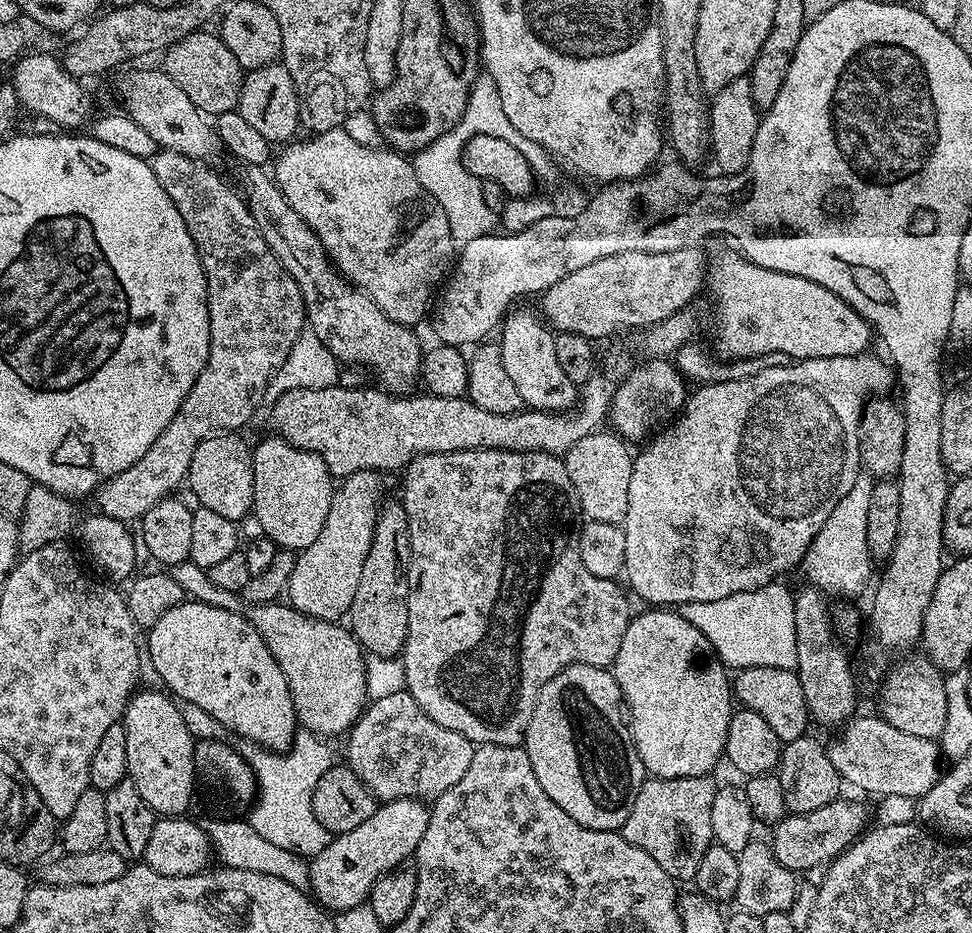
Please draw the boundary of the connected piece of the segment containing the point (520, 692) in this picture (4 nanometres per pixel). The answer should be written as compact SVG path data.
M497 448L435 452L411 460L408 467L403 469L402 476L402 503L410 530L408 633L402 653L406 670L406 691L430 718L434 718L434 722L438 722L438 726L446 726L446 730L462 734L467 740L472 741L473 745L521 747L530 722L530 714L534 714L534 706L538 702L538 694L542 694L542 686L546 686L550 678L554 678L571 664L611 669L618 654L618 646L622 646L622 634L626 634L628 623L634 615L634 609L628 605L629 593L623 587L620 589L616 580L598 578L598 574L590 574L590 570L586 570L582 554L578 550L578 538L582 527L580 503L578 494L574 494L570 474L566 474L566 466L561 457L551 456L548 452L511 452Z

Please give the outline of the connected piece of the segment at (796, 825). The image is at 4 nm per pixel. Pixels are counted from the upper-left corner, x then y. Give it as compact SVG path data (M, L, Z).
M837 798L818 810L810 810L810 814L793 812L785 815L771 829L770 847L774 858L778 858L778 862L782 862L782 866L786 866L791 872L803 874L811 868L823 869L842 855L855 840L860 839L870 824L870 808L868 812L866 805L859 804L856 800L844 799Z

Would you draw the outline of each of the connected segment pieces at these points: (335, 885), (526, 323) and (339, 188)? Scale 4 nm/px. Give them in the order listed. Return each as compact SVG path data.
M385 800L366 822L333 835L308 865L307 887L316 903L336 914L365 903L378 878L415 857L418 842L426 834L429 811L429 805L422 800Z
M519 308L509 311L498 332L502 366L506 366L514 387L518 394L522 394L522 402L529 409L537 412L567 412L577 403L578 385L566 378L558 363L553 329L543 319Z
M343 127L331 128L329 132L317 132L309 135L307 138L309 140L297 139L295 142L289 143L283 149L285 152L281 156L279 153L275 157L274 165L276 164L276 172L274 171L274 179L276 185L282 190L286 202L290 202L290 206L294 206L294 214L298 214L298 218L302 218L302 222L306 222L306 226L310 226L310 230L314 230L314 234L318 234L322 246L328 251L328 259L332 261L336 271L353 288L359 288L361 292L368 295L380 307L382 314L386 314L390 319L399 324L416 326L416 323L424 315L424 319L429 315L430 309L434 304L434 297L437 295L442 281L449 275L450 269L454 264L452 231L450 230L450 222L446 222L446 214L442 214L442 206L438 206L438 202L425 190L422 182L418 182L418 174L414 170L412 160L407 155L395 150L385 150L380 146L368 147L359 142L354 142L354 139L344 132Z

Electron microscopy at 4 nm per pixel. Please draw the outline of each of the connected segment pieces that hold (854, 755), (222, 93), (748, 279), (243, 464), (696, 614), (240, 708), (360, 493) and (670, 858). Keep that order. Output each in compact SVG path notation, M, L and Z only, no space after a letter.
M873 714L873 716L857 715L843 725L840 734L841 736L833 744L827 745L827 749L830 762L834 762L834 770L838 770L840 779L845 785L853 784L854 787L861 788L862 791L876 796L875 798L885 796L919 798L925 796L940 780L942 751L939 743L930 738L918 738L915 734L902 734L902 730L890 726L890 722L886 722L879 714Z
M208 31L191 32L184 40L177 40L168 47L162 56L162 71L186 90L190 102L194 102L200 112L215 118L224 112L237 111L246 72L238 58L230 54L230 46L226 46L215 31Z
M739 251L720 252L706 264L706 288L716 299L716 348L721 357L729 361L750 360L769 356L771 352L782 354L793 361L814 358L842 358L859 356L869 351L868 343L874 340L872 327L838 294L798 278L794 274L782 274L778 270L766 270L750 262Z
M222 432L210 438L206 438L194 450L194 458L190 458L190 470L188 471L187 487L192 487L196 495L195 503L206 510L215 510L222 514L222 518L230 518L237 522L243 516L249 515L252 510L252 499L254 498L254 474L252 473L252 448L250 444L240 437L240 434Z
M773 582L738 596L722 598L718 602L690 602L679 605L678 611L686 622L698 626L715 647L717 656L729 670L774 666L795 669L798 658L794 630L794 595Z
M188 598L174 606L174 610L166 610L166 614L162 614L162 618L147 629L146 636L146 651L154 662L154 670L160 675L160 684L173 697L194 702L194 706L206 710L206 714L210 714L210 718L217 720L229 733L237 732L244 736L240 738L269 752L286 752L292 745L298 731L298 721L288 683L262 634L254 630L243 614Z
M355 472L335 485L330 514L326 514L322 534L297 555L294 574L290 574L286 589L292 607L302 614L333 622L347 617L350 602L354 602L354 590L358 590L358 582L362 582L362 566L374 538L376 519L380 517L380 495L384 492L380 480L383 479L378 472Z
M711 775L695 776L694 778L670 778L658 780L645 779L643 786L638 790L638 798L634 798L634 806L626 822L618 830L620 835L630 842L630 846L638 846L638 850L646 850L666 874L670 874L677 882L695 881L698 862L702 862L702 854L714 843L712 827L710 826L710 809L714 807L714 794L718 787L717 781L712 781Z

